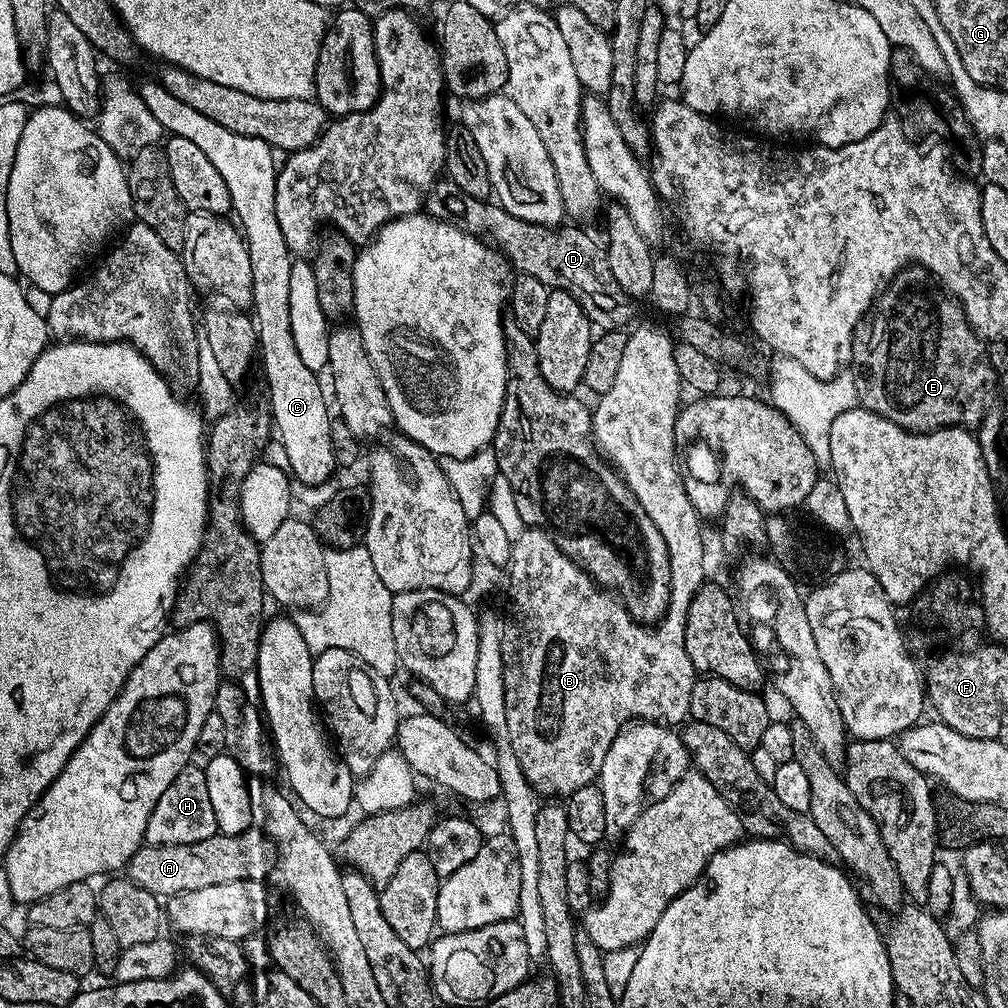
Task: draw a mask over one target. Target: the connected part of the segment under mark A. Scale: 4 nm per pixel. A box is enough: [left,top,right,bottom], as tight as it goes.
[126,826,278,898]

